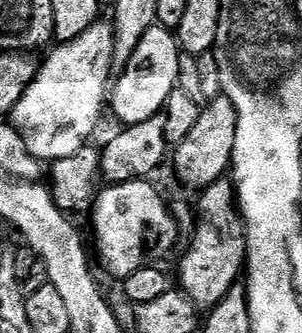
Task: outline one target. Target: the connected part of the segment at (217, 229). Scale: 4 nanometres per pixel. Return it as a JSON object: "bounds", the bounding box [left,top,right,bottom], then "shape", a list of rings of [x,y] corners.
{"bounds":[179,183,243,309],"shape":[[[216,183],[206,186],[202,193],[199,203],[195,205],[195,221],[198,225],[193,233],[193,237],[179,263],[179,283],[180,290],[189,295],[190,300],[196,308],[211,309],[219,304],[224,297],[232,292],[231,284],[235,281],[237,273],[234,265],[237,259],[237,243],[243,237],[242,220],[237,214],[237,203],[233,198],[232,188],[224,183]]]}

